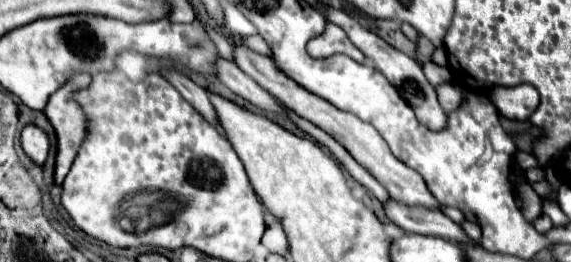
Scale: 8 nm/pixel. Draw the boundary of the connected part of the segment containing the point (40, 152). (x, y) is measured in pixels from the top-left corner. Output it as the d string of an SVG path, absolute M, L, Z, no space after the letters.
M29 125L29 127L25 127L21 131L21 147L23 147L25 155L35 165L41 167L45 163L45 159L47 159L47 153L49 153L49 139L41 129Z

